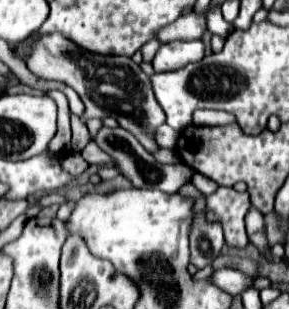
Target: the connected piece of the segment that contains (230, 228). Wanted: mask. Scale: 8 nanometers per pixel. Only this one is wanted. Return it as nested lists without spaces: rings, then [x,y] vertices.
[[[219,187],[213,195],[207,195],[205,201],[206,217],[222,223],[225,243],[235,248],[249,245],[245,233],[245,215],[251,209],[249,193],[237,193],[233,187]]]

